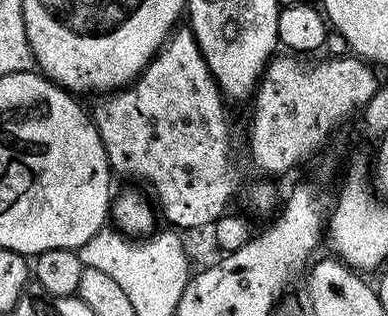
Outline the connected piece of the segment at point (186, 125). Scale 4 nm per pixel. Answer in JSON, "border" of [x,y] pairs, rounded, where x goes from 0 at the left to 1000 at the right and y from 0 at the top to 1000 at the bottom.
{"border":[[[454,92],[340,269],[268,310],[276,313],[250,326],[240,345],[240,383],[289,541],[327,563],[381,563],[399,598],[407,674],[418,687],[423,677],[443,703],[433,703],[443,718],[464,731],[503,728],[510,715],[541,718],[567,684],[588,674],[593,652],[585,649],[616,601],[616,538],[595,503],[588,326],[539,228],[490,92]]]}

